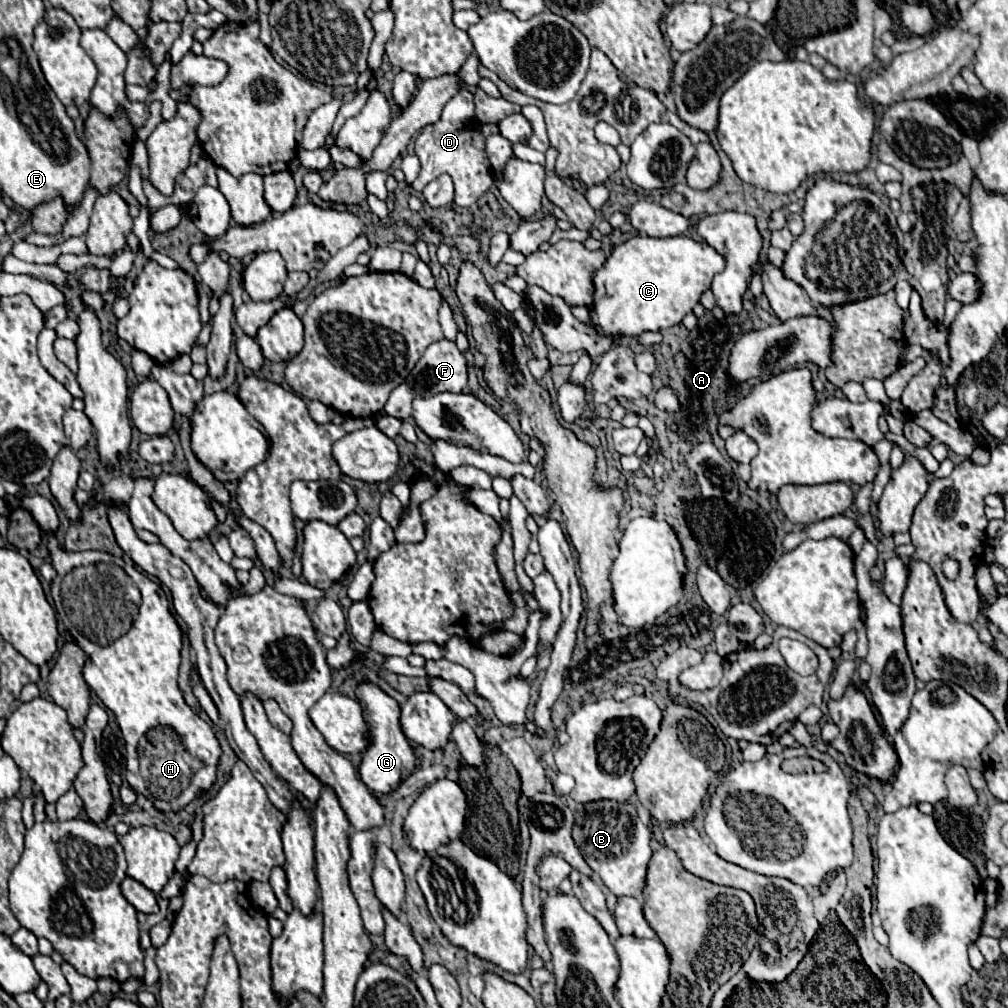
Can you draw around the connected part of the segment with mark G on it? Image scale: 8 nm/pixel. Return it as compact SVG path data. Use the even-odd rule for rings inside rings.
M362 684L356 696L364 708L364 716L370 726L370 746L362 754L360 778L372 792L390 794L394 792L394 788L398 788L398 784L402 784L402 780L406 780L406 776L410 776L418 768L422 756L416 754L412 742L404 736L400 728L400 706L394 698L384 694L374 684Z

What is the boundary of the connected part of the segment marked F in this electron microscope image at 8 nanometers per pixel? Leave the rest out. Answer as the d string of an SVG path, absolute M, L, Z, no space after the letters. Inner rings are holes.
M440 340L434 342L426 348L424 356L418 360L418 364L412 370L412 376L402 382L398 388L394 388L394 392L388 398L388 404L384 406L384 414L394 416L398 420L406 420L412 416L412 400L416 396L428 398L440 392L462 392L468 384L468 370L466 370L466 358L460 354L460 350L456 348L454 342L448 340Z

